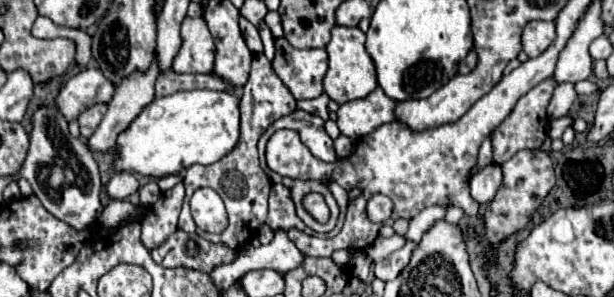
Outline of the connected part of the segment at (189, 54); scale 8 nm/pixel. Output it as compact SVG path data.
M202 17L182 21L182 47L174 59L176 73L210 73L214 67L214 41Z

